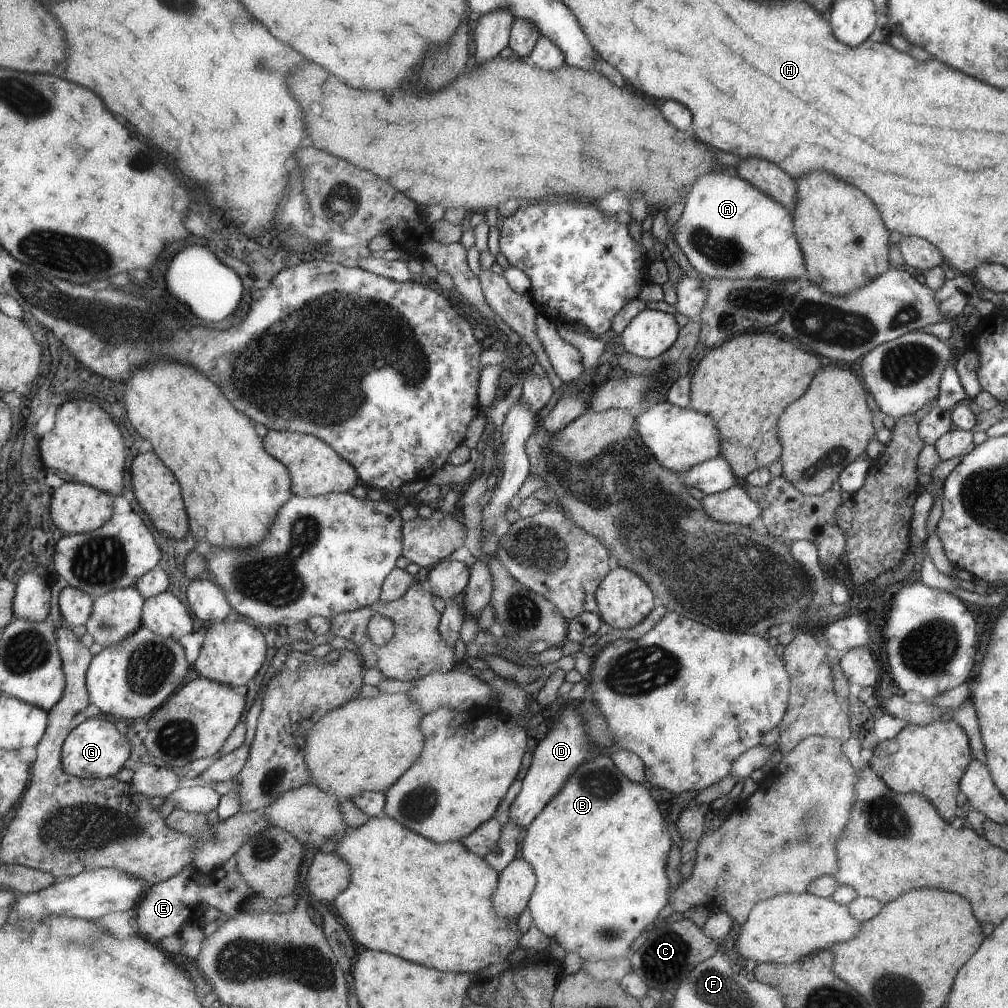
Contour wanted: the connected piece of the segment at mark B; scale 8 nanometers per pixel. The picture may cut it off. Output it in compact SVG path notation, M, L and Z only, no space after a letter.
M597 753L593 758L585 760L580 767L568 777L564 787L559 788L556 796L541 808L540 815L536 817L525 828L523 841L521 842L521 860L532 866L533 873L536 876L535 890L528 900L529 914L533 919L532 925L535 926L548 939L555 942L567 953L574 952L579 954L583 961L601 961L617 960L617 958L628 957L631 953L629 946L631 942L641 935L643 928L647 924L655 923L661 916L666 913L667 893L670 889L667 878L667 853L671 846L671 838L667 832L667 826L657 810L657 804L653 802L651 794L642 784L630 782L617 768L613 765L611 758L600 756Z

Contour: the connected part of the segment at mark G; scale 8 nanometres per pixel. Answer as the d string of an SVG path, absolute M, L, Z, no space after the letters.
M105 718L88 719L81 726L77 726L65 740L65 772L69 772L71 776L108 779L125 766L129 756L131 756L131 744L122 724L115 724Z

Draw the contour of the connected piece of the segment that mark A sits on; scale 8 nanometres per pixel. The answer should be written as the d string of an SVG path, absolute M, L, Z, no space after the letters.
M713 172L699 176L685 196L685 208L669 228L673 240L697 274L725 280L798 280L804 279L804 252L787 208L740 177Z

